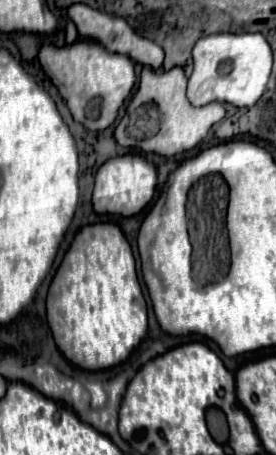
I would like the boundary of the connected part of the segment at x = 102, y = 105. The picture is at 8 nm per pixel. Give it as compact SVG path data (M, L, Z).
M77 41L75 45L61 49L45 45L39 51L39 63L47 73L47 77L53 81L53 85L59 89L63 101L67 101L73 119L77 119L89 131L103 131L113 125L119 109L131 95L137 81L135 65L129 57L107 53L95 41Z

